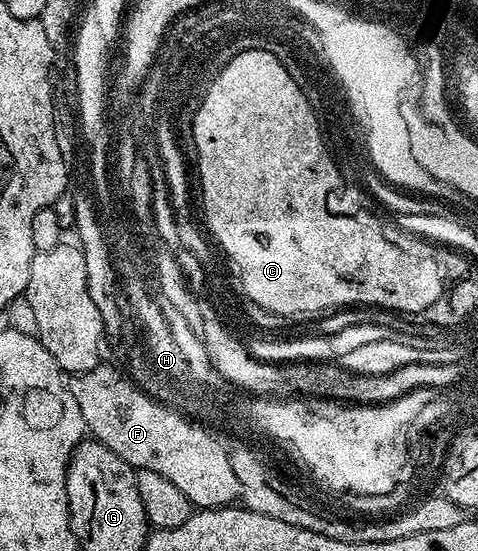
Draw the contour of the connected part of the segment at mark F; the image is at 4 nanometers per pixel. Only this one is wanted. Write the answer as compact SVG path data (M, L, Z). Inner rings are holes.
M98 364L95 368L78 374L71 382L73 395L79 404L79 412L83 412L86 431L96 441L111 448L111 452L115 452L115 456L122 458L134 470L150 470L159 472L159 476L167 476L167 480L171 480L171 484L175 484L175 488L179 488L179 492L183 492L183 496L187 496L187 500L193 503L194 507L220 508L230 505L230 451L225 446L225 450L221 447L222 439L217 436L212 438L208 434L210 431L204 425L192 426L189 423L192 421L188 417L181 414L174 417L173 414L165 413L165 406L155 399L149 398L148 395L141 398L141 395L135 394L129 386L126 386L129 378L121 370L119 372L115 367L105 365Z

